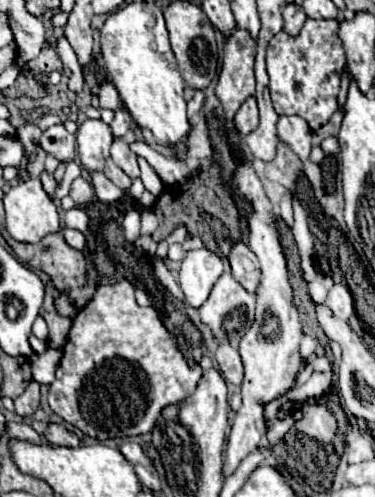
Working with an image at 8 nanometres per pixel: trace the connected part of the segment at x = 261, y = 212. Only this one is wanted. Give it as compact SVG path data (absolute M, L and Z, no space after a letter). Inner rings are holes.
M250 159L240 163L234 183L244 193L244 197L252 203L252 215L248 219L250 227L250 249L256 253L262 265L262 281L256 291L256 321L248 329L248 333L240 341L240 357L244 363L244 381L242 381L242 407L238 409L230 437L228 449L224 457L224 475L230 475L240 461L252 453L262 435L266 433L266 419L264 419L264 405L272 399L284 395L292 385L302 369L302 355L300 355L300 341L302 341L302 321L298 317L298 309L294 305L292 287L286 273L286 259L282 253L280 237L276 231L276 219L270 205L270 199L264 193L260 179L256 177Z

